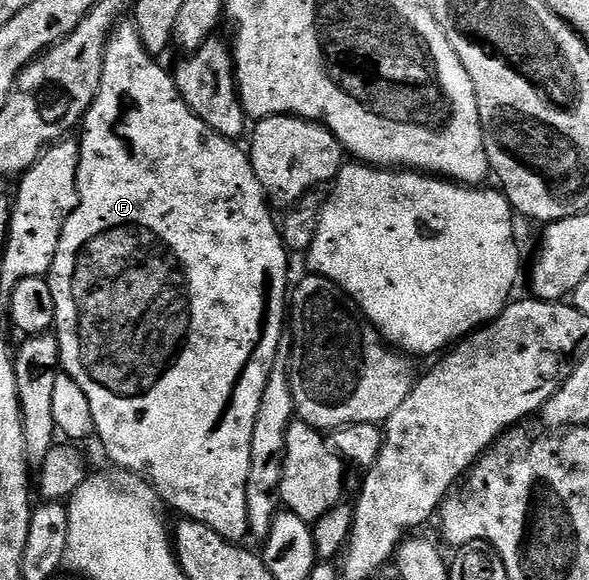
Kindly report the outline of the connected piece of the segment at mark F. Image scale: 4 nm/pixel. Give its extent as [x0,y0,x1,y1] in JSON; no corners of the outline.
[49,20,289,544]

